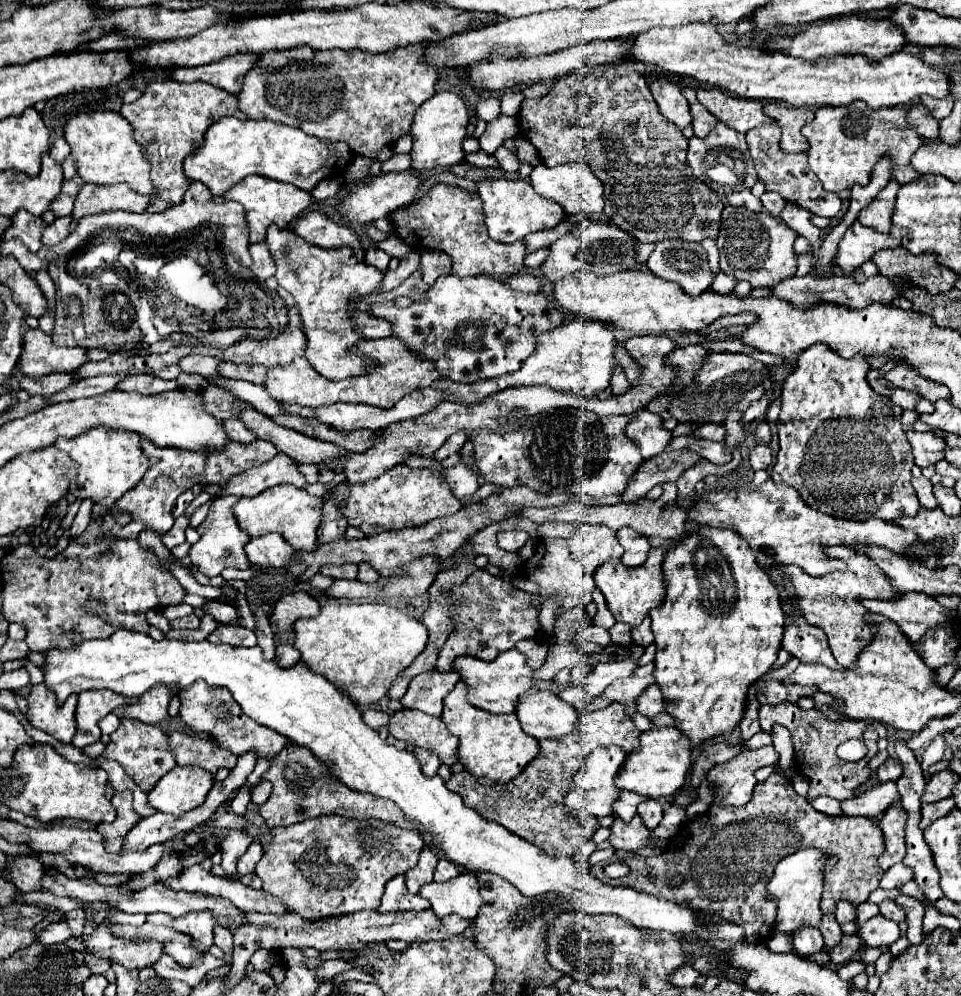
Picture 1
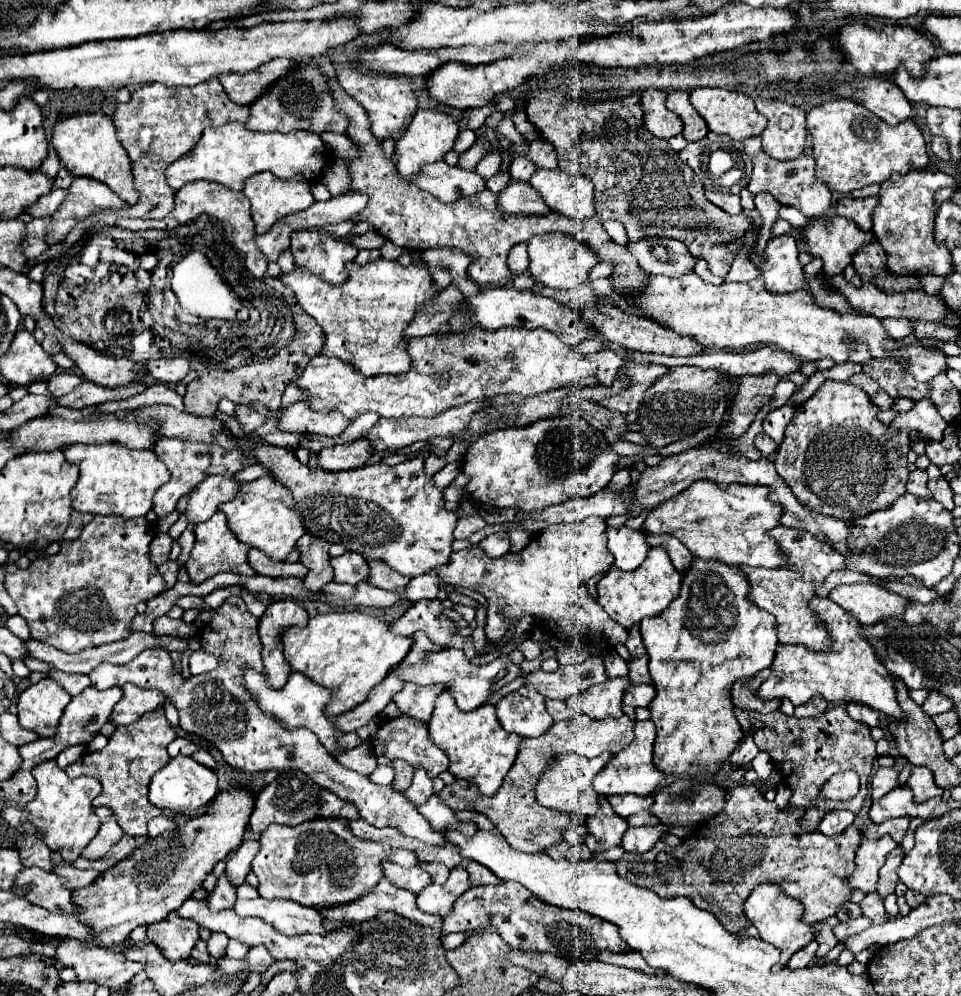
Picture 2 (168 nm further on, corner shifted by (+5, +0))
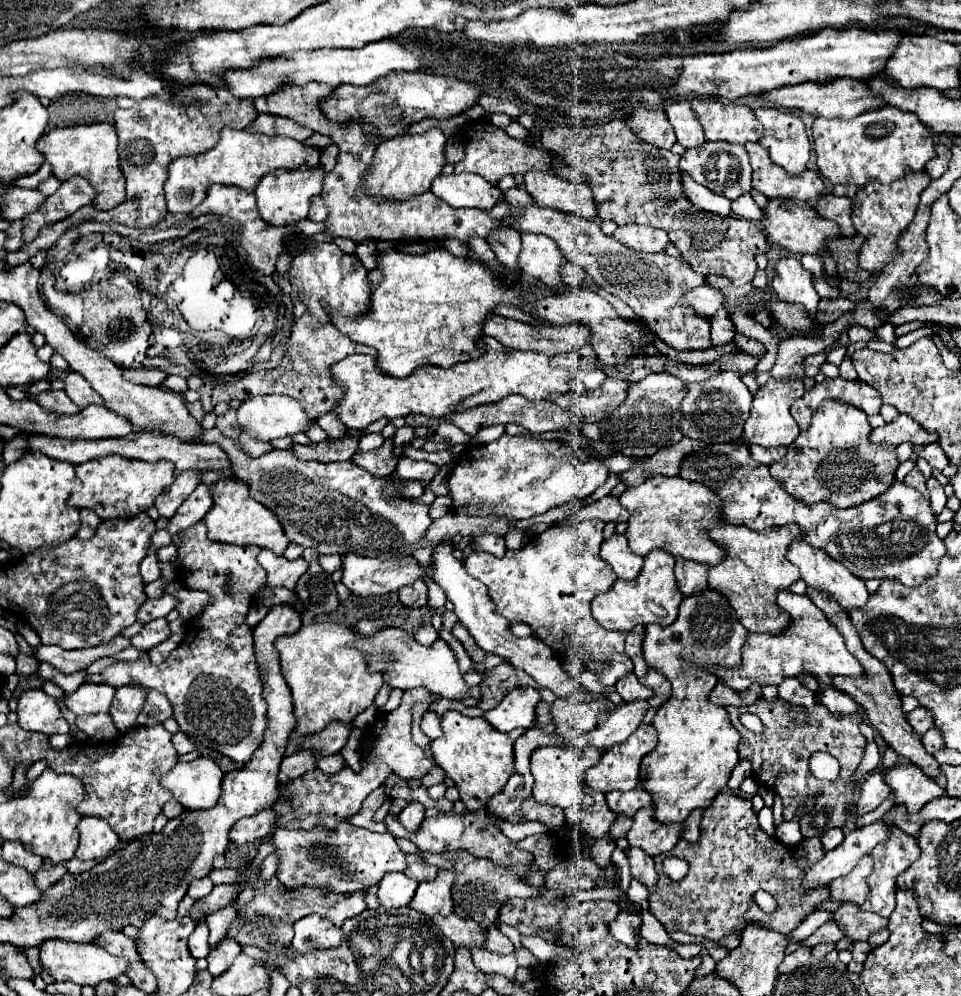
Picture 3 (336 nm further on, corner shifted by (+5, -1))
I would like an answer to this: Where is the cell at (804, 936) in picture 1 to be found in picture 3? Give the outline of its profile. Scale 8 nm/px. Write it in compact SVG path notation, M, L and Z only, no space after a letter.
M800 947L798 951L786 955L786 959L778 965L778 973L780 973L780 975L790 973L790 971L802 967L804 963L808 963L808 959L810 959L810 949L808 949L808 947Z

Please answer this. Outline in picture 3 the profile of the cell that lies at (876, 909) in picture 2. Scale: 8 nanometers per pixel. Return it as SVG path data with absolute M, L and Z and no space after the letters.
M842 905L832 913L832 921L844 929L844 935L852 941L866 941L870 931L884 929L888 919L862 911L858 905Z

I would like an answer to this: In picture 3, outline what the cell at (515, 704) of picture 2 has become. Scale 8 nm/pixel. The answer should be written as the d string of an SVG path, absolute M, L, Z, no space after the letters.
M516 687L512 689L502 703L486 711L482 717L498 731L512 731L512 729L530 729L536 717L536 705L540 701L540 693L532 687Z

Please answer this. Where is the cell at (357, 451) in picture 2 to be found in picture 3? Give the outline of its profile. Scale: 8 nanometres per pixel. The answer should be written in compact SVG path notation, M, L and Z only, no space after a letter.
M386 439L380 449L366 451L366 453L356 453L352 459L354 459L356 465L366 469L368 473L372 473L376 477L386 477L386 475L396 471L396 465L398 465L400 457L394 455L394 441Z

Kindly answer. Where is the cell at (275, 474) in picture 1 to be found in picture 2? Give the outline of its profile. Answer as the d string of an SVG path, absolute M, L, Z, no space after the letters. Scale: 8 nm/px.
M210 476L202 484L196 486L196 490L190 494L188 506L186 506L186 516L190 524L204 522L210 518L216 510L218 504L224 504L240 492L244 482L230 478L230 476Z

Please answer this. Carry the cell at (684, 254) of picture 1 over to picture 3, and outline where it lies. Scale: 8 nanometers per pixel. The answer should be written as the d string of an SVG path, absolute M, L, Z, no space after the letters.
M634 223L618 227L612 233L612 237L636 251L646 251L646 253L662 253L666 249L666 245L670 243L668 235L662 229L634 225Z

